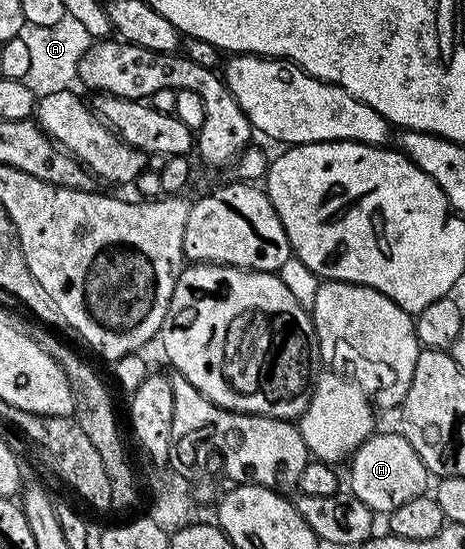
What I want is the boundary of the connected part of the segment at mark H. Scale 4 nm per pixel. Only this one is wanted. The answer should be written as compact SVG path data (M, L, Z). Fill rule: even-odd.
M375 432L366 438L365 443L355 449L349 458L350 485L349 492L360 499L360 503L368 503L375 514L388 515L396 507L408 503L408 499L416 499L427 492L428 474L420 455L412 451L412 443L403 437L401 432Z

